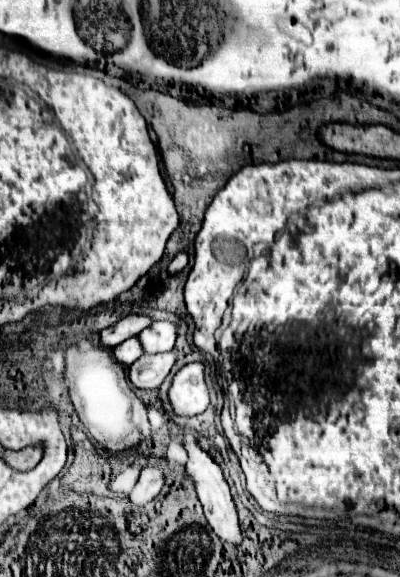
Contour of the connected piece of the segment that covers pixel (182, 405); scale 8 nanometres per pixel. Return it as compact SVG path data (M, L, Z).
M192 362L180 368L170 386L170 402L178 416L196 416L210 406L210 394L204 378L204 364Z

